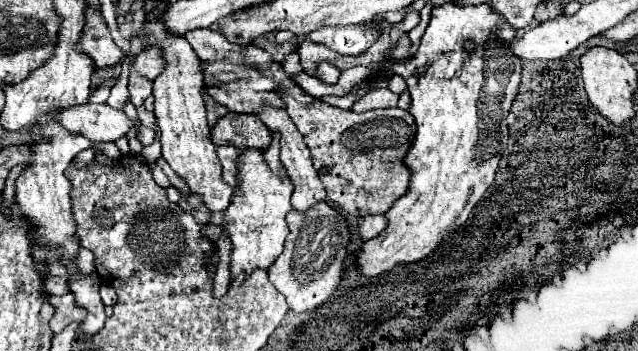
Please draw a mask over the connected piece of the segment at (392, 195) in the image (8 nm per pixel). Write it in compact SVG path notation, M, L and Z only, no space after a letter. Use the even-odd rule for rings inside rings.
M199 29L189 31L187 41L199 55L203 63L239 63L259 71L263 77L269 77L279 85L277 93L285 101L285 109L301 131L307 147L311 149L313 165L319 171L319 177L327 189L327 197L343 207L347 213L365 217L375 213L387 213L389 207L409 191L411 169L405 165L407 151L415 139L415 117L399 107L373 109L367 113L351 113L347 109L331 107L321 99L311 97L301 87L287 77L283 67L273 61L273 57L253 43L231 43L217 29Z

